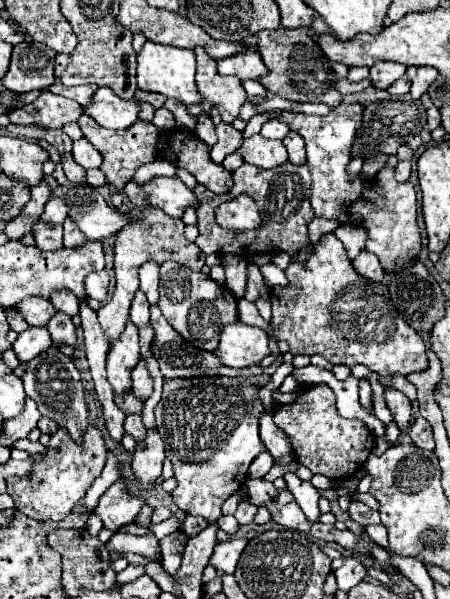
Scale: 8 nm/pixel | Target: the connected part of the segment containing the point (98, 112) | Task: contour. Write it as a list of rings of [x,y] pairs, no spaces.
[[[99,88],[91,108],[85,108],[85,114],[95,118],[103,128],[127,130],[139,118],[139,102],[135,98],[123,100],[111,88]]]

